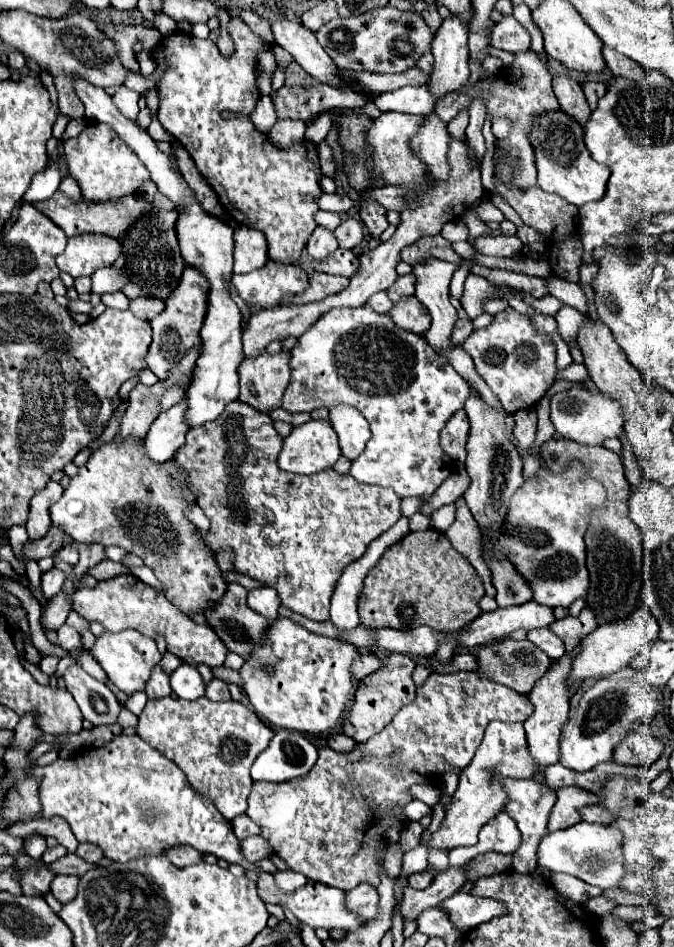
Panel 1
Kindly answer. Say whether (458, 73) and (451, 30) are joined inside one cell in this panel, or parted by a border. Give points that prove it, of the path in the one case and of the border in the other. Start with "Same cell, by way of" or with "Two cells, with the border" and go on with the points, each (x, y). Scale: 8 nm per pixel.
Same cell, by way of (454, 78)

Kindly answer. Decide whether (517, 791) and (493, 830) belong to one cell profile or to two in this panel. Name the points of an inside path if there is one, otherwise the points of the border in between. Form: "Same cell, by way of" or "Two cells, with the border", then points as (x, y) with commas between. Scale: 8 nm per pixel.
Two cells, with the border (505, 811), (508, 813), (509, 818), (516, 822), (516, 827), (518, 827), (518, 831), (521, 833), (521, 845), (513, 854)

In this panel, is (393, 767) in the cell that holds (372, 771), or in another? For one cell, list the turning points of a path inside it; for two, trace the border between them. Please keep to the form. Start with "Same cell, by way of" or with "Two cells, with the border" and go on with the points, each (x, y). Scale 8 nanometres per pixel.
Same cell, by way of (382, 773)

